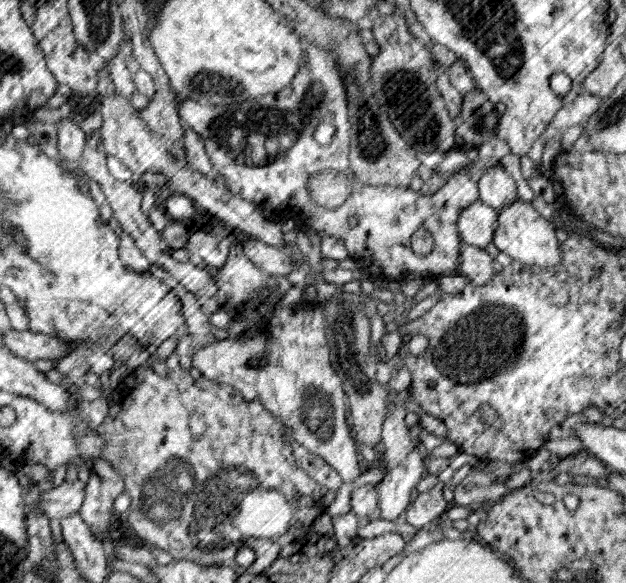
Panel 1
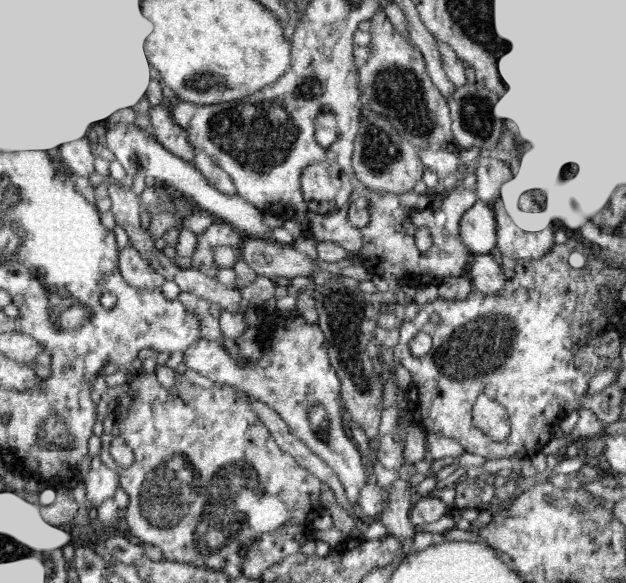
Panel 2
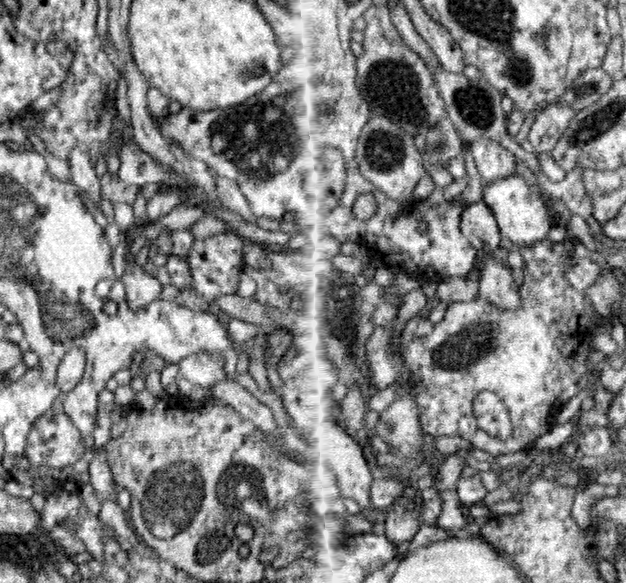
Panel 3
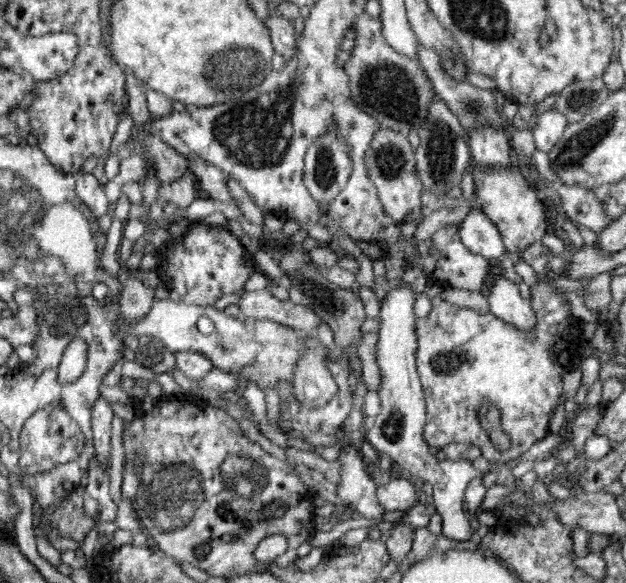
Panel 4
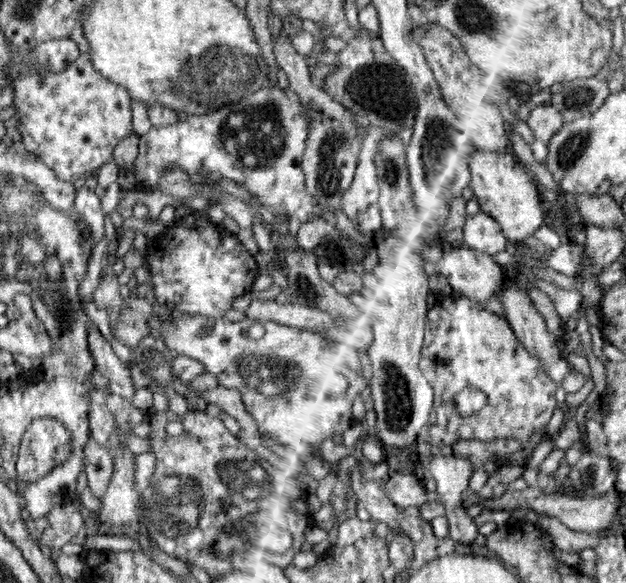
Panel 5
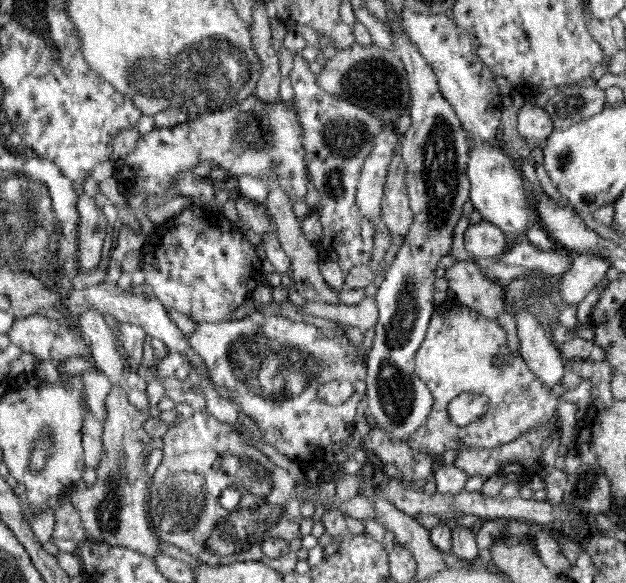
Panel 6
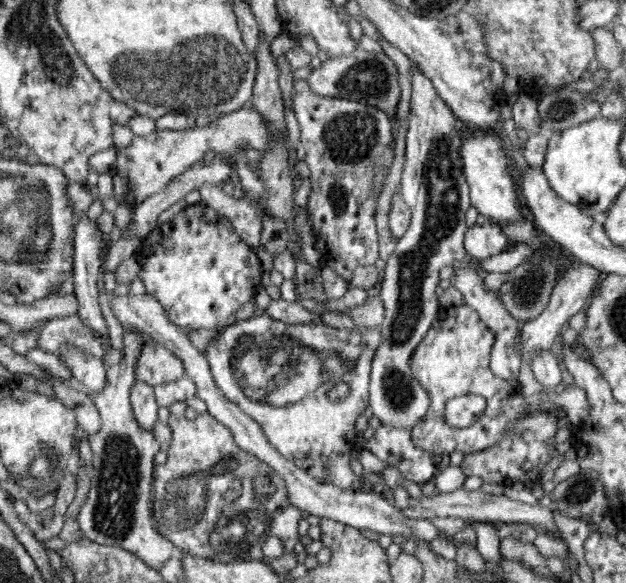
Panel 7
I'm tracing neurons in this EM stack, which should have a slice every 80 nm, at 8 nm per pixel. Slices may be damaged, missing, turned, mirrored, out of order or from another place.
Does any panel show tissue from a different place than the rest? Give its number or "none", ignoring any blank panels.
none

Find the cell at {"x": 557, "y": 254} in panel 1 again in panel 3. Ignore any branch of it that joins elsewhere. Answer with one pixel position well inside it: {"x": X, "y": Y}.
{"x": 523, "y": 217}

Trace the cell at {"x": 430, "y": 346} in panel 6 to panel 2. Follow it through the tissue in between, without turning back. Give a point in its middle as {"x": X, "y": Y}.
{"x": 534, "y": 347}

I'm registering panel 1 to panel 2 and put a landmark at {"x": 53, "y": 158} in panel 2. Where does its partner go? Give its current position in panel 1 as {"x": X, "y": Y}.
{"x": 53, "y": 158}

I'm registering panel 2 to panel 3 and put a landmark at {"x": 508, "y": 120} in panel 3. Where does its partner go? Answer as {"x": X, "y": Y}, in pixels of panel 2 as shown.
{"x": 508, "y": 126}

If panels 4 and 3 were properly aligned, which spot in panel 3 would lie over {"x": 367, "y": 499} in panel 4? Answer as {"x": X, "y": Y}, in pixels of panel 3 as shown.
{"x": 366, "y": 493}

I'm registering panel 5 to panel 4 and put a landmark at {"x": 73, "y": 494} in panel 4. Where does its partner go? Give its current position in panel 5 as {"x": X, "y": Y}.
{"x": 71, "y": 498}

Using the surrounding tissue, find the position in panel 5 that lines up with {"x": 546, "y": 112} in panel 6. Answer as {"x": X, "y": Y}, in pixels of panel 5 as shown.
{"x": 548, "y": 108}

